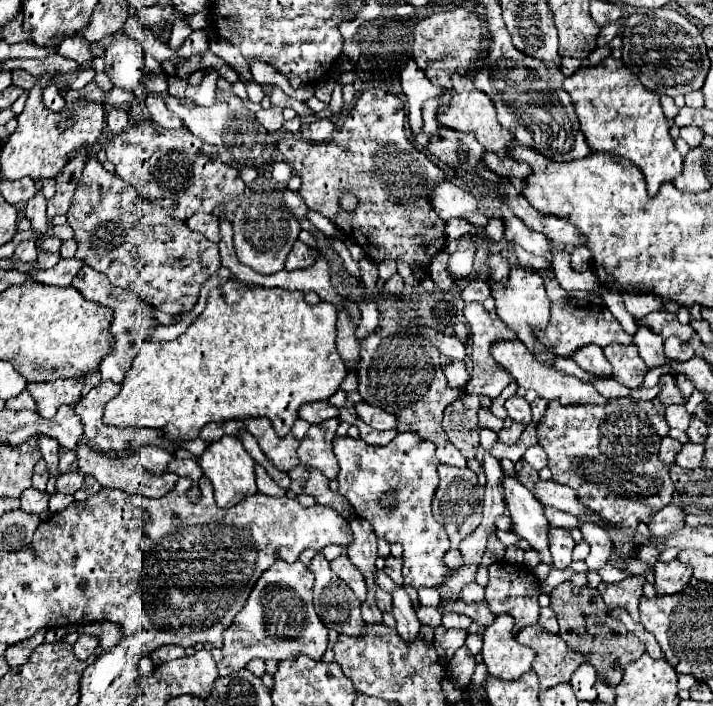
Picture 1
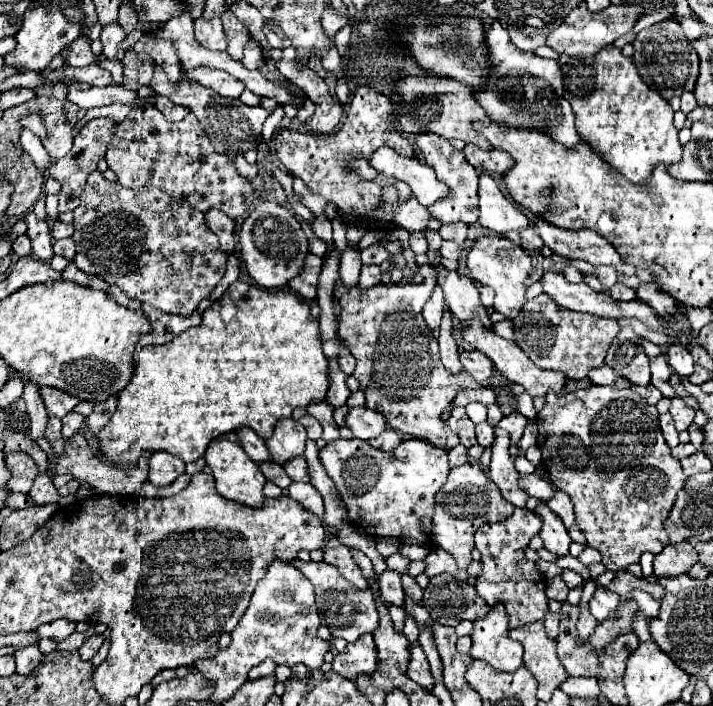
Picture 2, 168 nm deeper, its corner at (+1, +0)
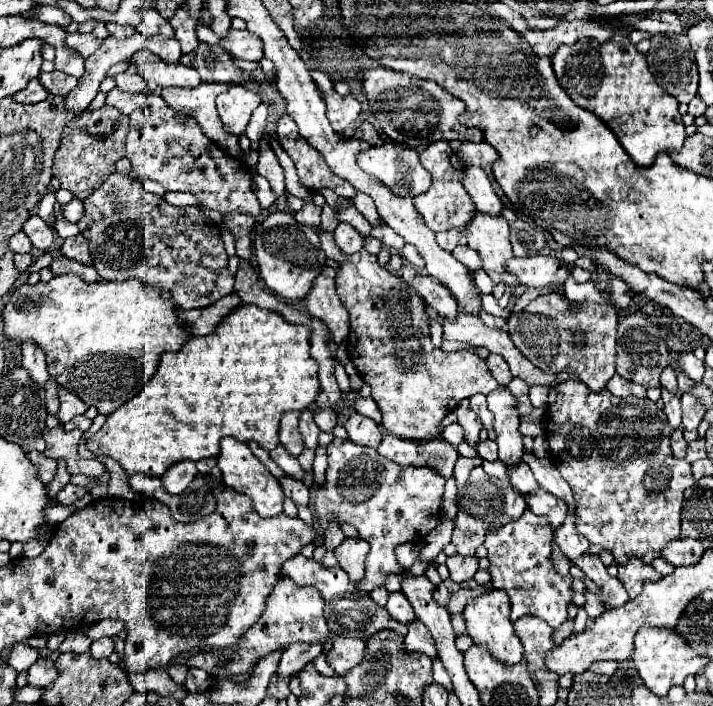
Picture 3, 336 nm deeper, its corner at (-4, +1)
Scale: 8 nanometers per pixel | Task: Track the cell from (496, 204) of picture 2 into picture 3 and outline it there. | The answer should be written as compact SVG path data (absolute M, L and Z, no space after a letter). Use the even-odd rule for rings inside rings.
M478 166L464 168L462 186L466 188L466 192L470 194L470 198L474 200L474 204L480 212L486 212L490 216L498 216L502 212L504 204L496 196L496 192L492 188L492 182L488 180L488 176L482 168L478 168Z

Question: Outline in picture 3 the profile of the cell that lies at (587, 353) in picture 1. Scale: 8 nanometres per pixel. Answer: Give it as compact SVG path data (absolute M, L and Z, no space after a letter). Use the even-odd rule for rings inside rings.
M614 376L614 380L610 380L608 390L618 396L618 398L626 398L626 396L636 396L636 398L646 398L646 388L642 388L640 384L628 382L626 378Z

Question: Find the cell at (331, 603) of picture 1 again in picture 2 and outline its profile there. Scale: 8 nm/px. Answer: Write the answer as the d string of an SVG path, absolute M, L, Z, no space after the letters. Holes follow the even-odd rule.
M299 559L293 561L293 565L297 565L301 569L301 573L305 573L305 577L313 583L315 587L315 597L317 597L317 611L321 617L321 625L329 627L333 637L341 637L345 641L355 641L359 639L363 633L373 633L377 629L377 609L373 603L373 595L369 593L369 589L359 591L357 587L353 587L349 581L345 581L345 577L339 573L337 567L321 561L309 561L303 563Z

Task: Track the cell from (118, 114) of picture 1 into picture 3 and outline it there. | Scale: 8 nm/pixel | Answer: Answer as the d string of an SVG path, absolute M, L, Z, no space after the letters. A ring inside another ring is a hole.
M110 90L106 96L106 104L114 104L118 110L122 110L124 114L132 114L136 108L140 108L146 102L146 94L134 94L134 92L124 92L124 90Z

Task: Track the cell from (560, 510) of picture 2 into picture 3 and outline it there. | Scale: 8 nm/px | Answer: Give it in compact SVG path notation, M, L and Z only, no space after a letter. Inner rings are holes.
M524 450L522 460L524 460L526 464L530 464L534 476L536 476L536 480L538 480L538 484L540 484L542 488L546 488L546 490L548 490L550 494L554 494L554 496L564 498L564 500L568 502L568 508L574 510L572 490L570 490L570 486L566 484L566 480L562 480L558 468L554 468L554 462L552 462L550 458L536 458L532 452Z

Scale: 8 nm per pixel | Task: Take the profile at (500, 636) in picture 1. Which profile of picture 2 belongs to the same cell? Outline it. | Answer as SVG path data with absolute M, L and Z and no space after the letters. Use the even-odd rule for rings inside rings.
M497 605L497 609L491 609L485 619L475 621L473 625L473 647L469 651L473 659L483 659L493 669L507 673L513 673L521 667L523 647L507 635L509 615L505 609L501 609L501 605Z

